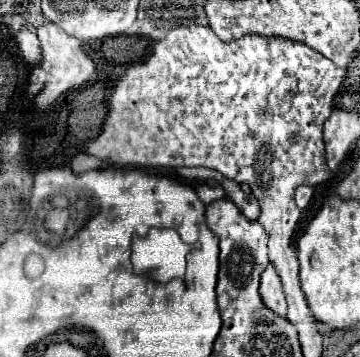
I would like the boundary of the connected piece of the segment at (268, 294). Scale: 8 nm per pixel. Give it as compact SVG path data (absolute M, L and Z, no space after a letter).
M271 265L261 275L259 295L261 295L267 309L277 313L279 317L287 315L287 301L285 301L285 295L281 291L281 279L277 279L277 271Z

